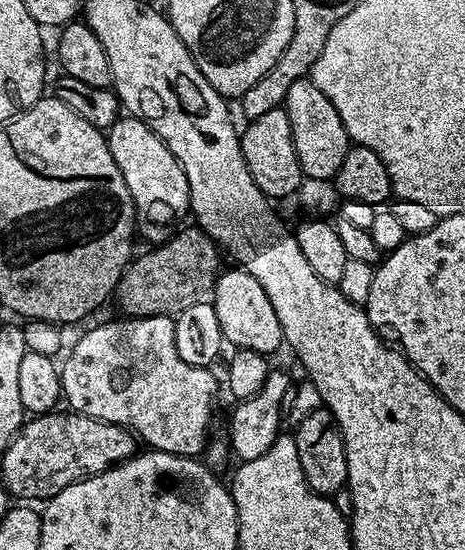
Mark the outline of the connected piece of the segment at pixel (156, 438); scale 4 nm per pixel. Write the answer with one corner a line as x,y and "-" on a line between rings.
167,315
165,317
126,317
122,321
106,321
103,325
98,325
95,329
90,329
74,346
65,354
66,362
61,362
60,372
62,374
62,396
65,404
73,412
83,413
85,417
92,419
100,419
104,423
112,423
119,425
125,429
129,429
139,442
142,441
143,446
149,447
151,450
160,453
171,453
172,455
180,455
181,457
197,458
199,455
205,454
206,443
210,429
210,412
214,409
214,400
218,397
218,385
220,389
220,381
210,374
209,368
201,369
195,365
184,363
184,359
180,359
180,355
176,352
176,331
174,330
174,317

